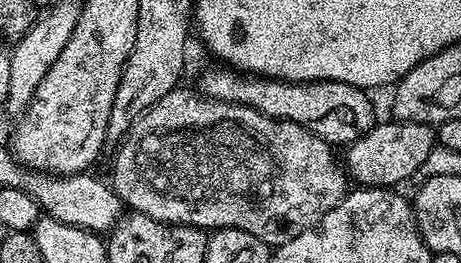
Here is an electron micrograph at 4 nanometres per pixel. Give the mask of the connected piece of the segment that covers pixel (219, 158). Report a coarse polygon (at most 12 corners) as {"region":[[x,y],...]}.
{"region":[[186,86],[109,183],[163,224],[289,242],[349,191],[332,145]]}

